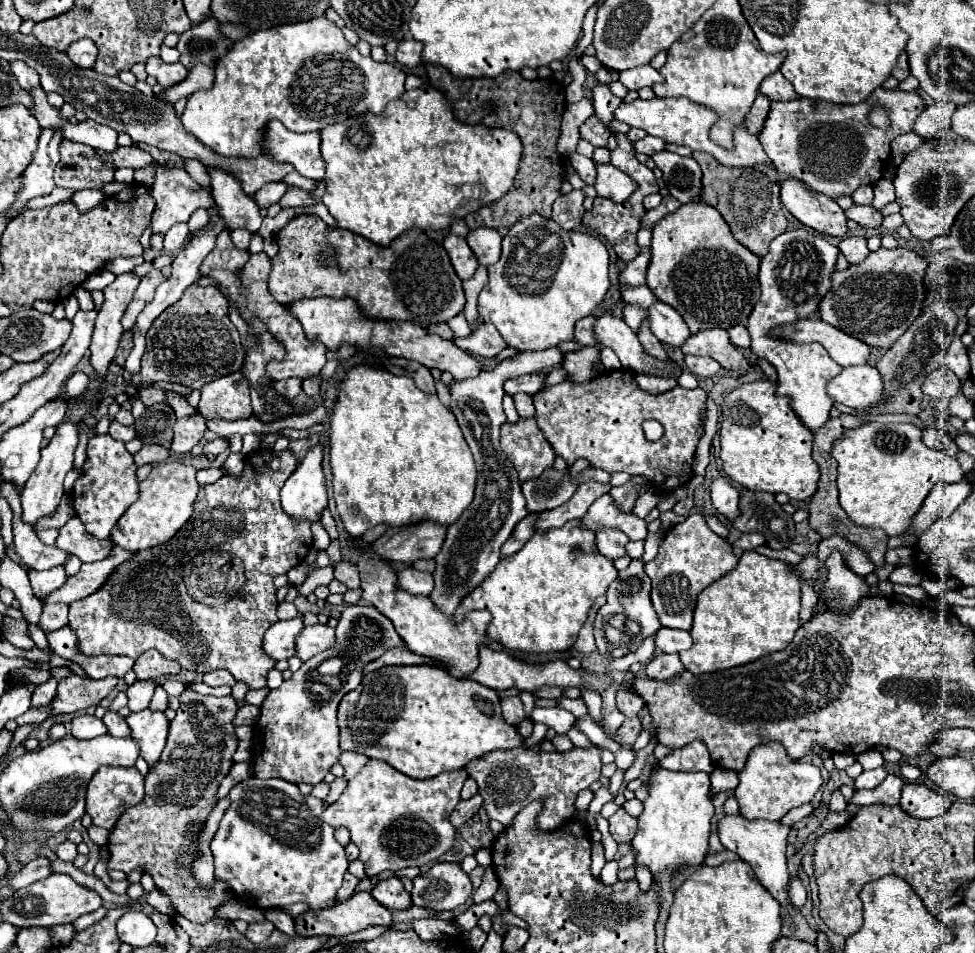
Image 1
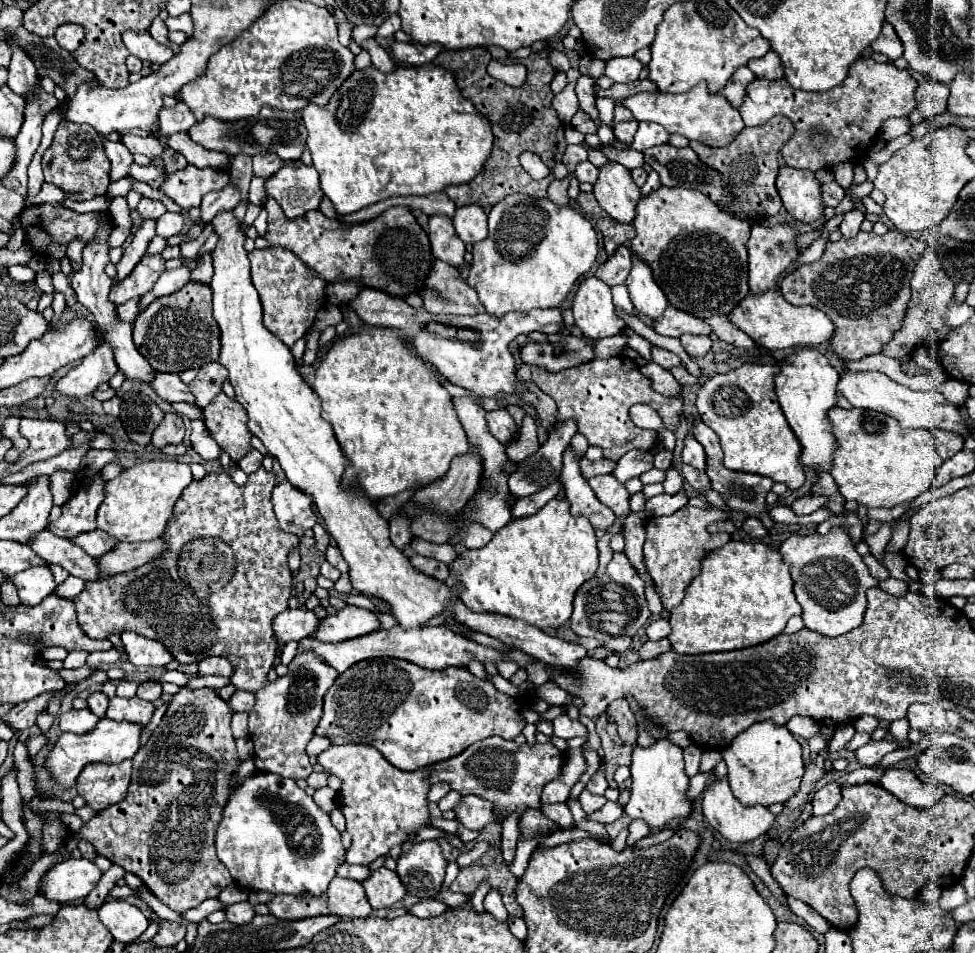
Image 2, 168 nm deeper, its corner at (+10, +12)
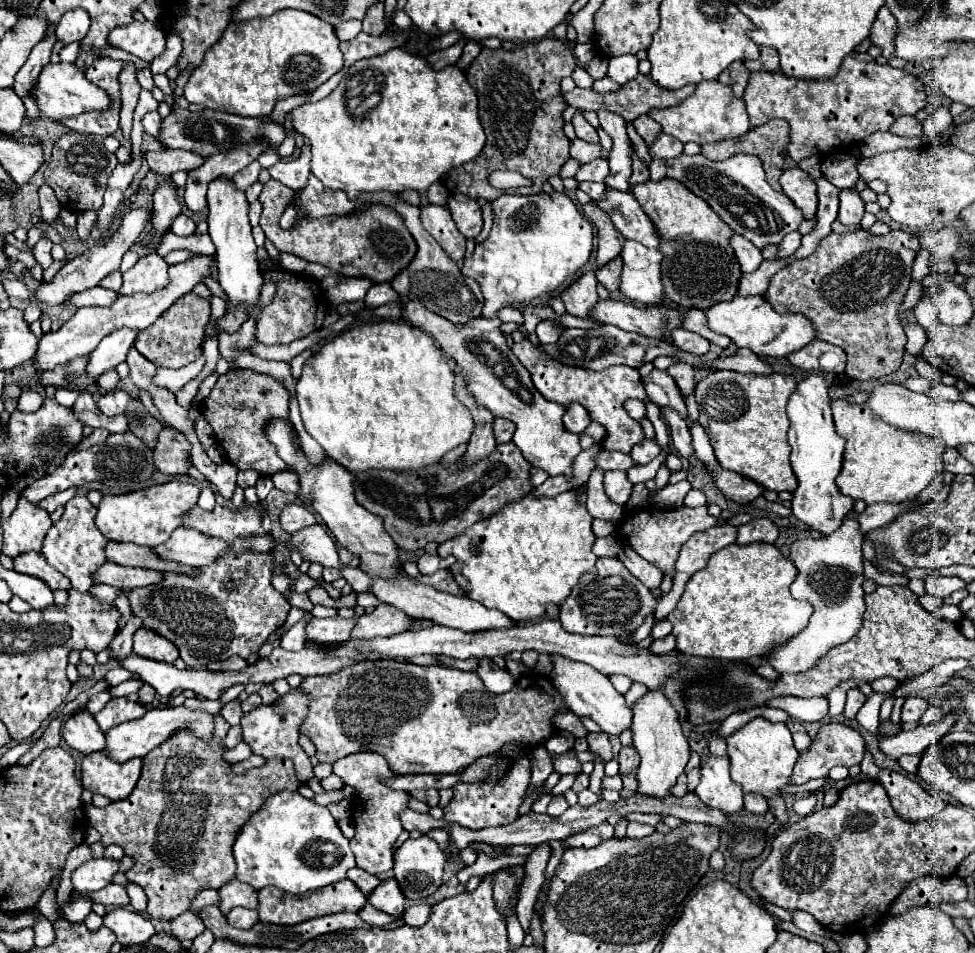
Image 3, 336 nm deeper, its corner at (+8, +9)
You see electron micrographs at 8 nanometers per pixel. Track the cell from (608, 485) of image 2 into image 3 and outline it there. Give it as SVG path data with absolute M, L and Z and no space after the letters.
M605 471L605 493L607 497L617 503L617 505L625 505L633 485L627 481L627 475L623 471Z

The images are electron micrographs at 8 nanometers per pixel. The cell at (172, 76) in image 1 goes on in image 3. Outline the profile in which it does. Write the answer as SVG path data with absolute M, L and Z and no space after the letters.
M133 21L129 25L115 27L109 33L109 43L151 63L165 51L165 31L161 29L161 25L151 21Z

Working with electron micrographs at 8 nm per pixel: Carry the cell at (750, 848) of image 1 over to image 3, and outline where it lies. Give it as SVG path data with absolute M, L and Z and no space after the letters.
M709 757L709 761L701 767L701 781L695 793L707 807L721 809L727 815L739 815L745 811L743 791L729 777L727 757Z

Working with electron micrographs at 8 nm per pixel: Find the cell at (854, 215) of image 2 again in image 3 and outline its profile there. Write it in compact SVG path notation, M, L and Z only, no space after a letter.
M843 189L839 195L839 201L841 201L841 207L839 207L837 219L843 225L859 225L865 213L865 203L861 201L861 197L851 189Z

